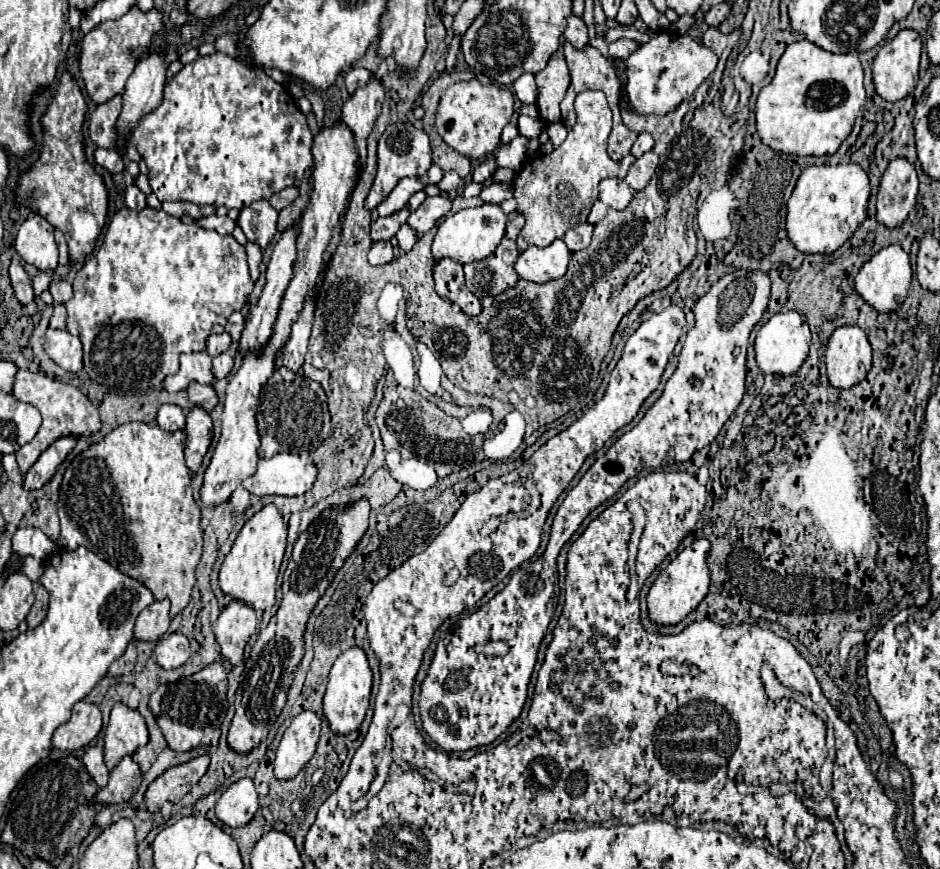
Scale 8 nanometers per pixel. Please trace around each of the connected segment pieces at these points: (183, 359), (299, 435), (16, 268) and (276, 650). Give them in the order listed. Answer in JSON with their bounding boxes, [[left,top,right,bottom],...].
[[164,352,214,392],[258,368,332,458],[10,256,34,304],[228,498,370,754]]

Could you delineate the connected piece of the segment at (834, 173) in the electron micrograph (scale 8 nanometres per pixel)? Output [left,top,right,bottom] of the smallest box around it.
[786,164,870,254]

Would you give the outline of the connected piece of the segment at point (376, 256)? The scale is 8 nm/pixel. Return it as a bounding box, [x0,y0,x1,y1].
[368,240,394,264]

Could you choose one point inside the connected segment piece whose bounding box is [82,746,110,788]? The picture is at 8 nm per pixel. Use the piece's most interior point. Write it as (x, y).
(94, 758)

